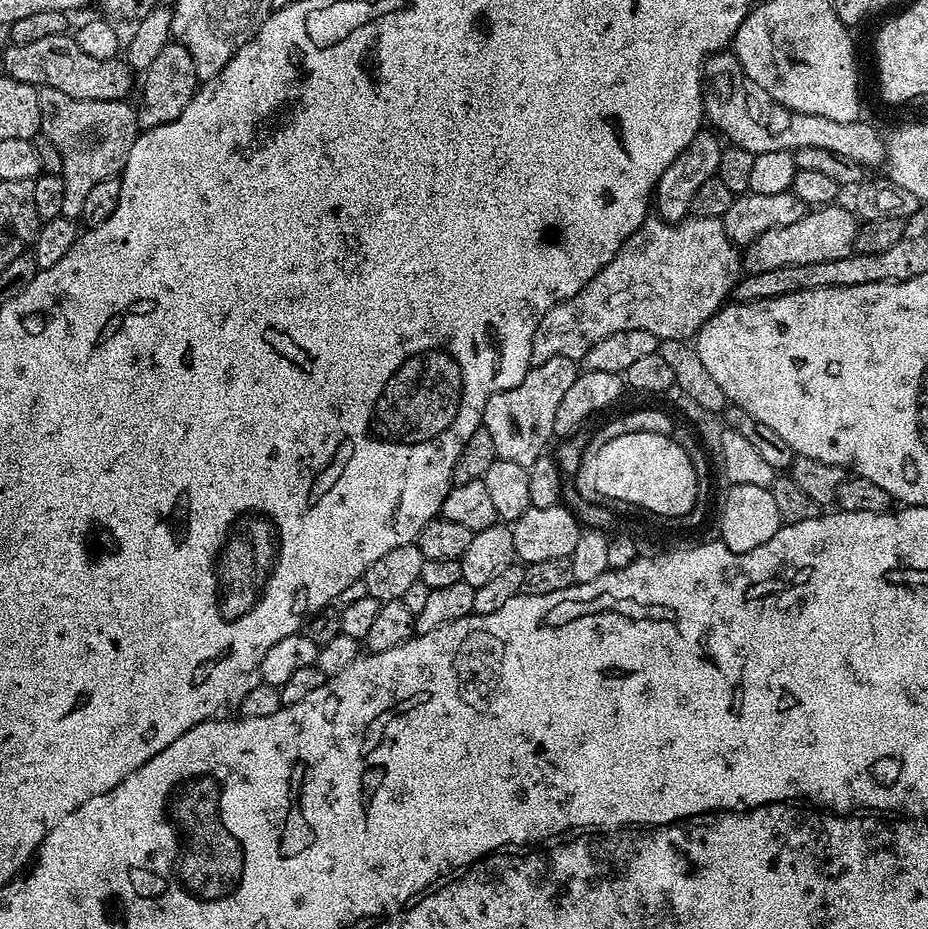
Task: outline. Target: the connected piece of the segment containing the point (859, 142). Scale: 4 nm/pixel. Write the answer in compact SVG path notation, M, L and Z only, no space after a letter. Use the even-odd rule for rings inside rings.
M725 50L715 52L708 57L704 63L704 115L707 123L711 125L717 133L722 134L723 139L729 145L750 150L754 155L766 154L770 150L786 150L795 153L798 148L806 146L818 146L818 150L834 150L834 154L846 154L846 158L854 158L854 162L865 166L871 166L876 159L881 159L886 148L886 140L883 135L876 133L876 128L872 124L864 124L863 119L851 120L850 122L834 122L834 118L822 118L822 114L806 114L805 112L791 112L789 108L772 106L765 118L764 124L759 124L752 117L752 112L748 109L748 88L744 67L740 65L740 59L731 51Z

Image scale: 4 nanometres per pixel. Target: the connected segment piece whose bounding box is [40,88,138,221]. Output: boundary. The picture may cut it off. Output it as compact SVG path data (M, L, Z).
M40 88L40 105L41 133L50 138L62 154L62 170L59 173L64 178L62 216L79 221L88 191L97 182L102 182L102 178L119 177L124 171L130 146L134 146L138 135L137 109L133 105L131 108L128 100L70 98L70 94L62 94L62 90L53 88Z

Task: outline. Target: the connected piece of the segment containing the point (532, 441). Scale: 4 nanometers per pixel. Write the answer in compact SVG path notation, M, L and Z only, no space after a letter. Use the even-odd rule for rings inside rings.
M546 358L546 362L533 364L526 378L510 390L502 390L490 398L484 407L482 427L490 430L497 457L506 462L518 462L518 466L530 467L539 456L545 455L548 439L554 436L554 417L566 390L578 375L577 361L570 358Z

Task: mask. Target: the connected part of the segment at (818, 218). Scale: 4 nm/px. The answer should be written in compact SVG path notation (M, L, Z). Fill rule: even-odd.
M834 203L828 205L827 208L814 208L791 226L778 226L774 230L766 230L766 234L762 234L762 238L758 238L753 244L749 244L743 249L743 271L745 273L761 272L762 270L775 270L781 266L798 266L806 262L834 262L838 258L852 255L856 246L858 220L851 207L840 207L839 203Z

